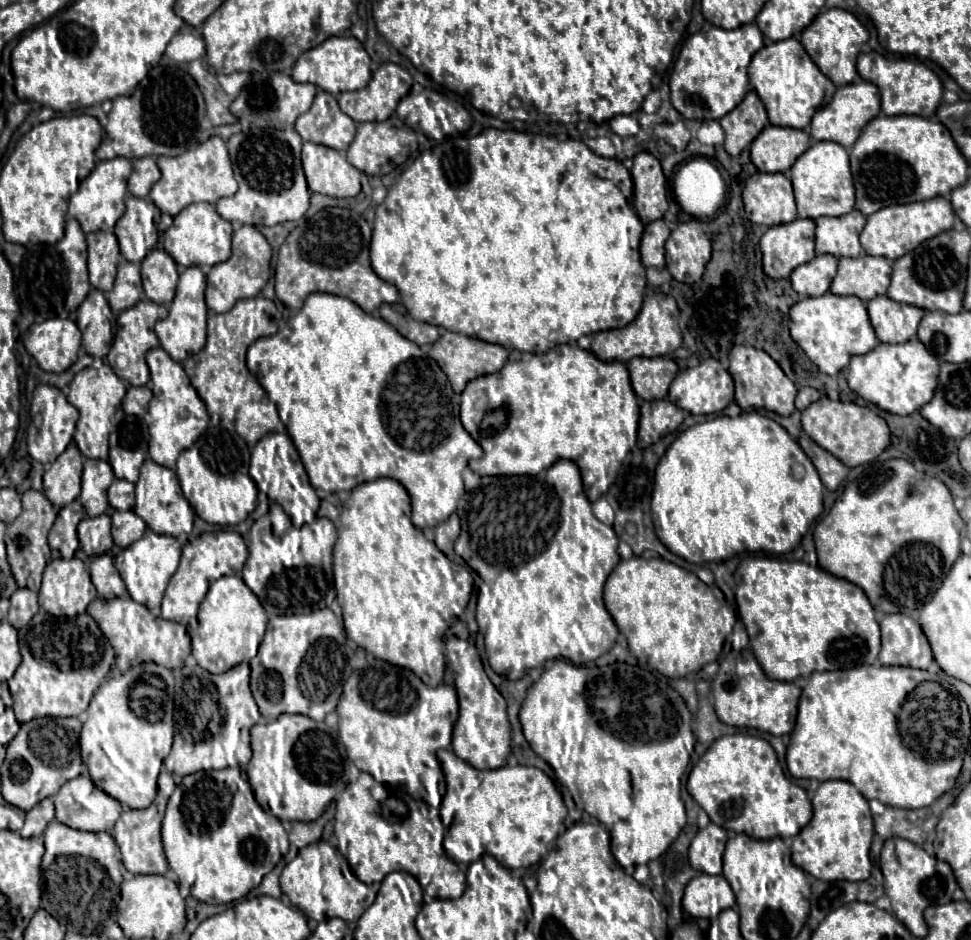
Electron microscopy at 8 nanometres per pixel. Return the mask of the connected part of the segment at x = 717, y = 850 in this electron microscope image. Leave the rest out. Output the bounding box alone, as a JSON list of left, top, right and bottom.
[688,823,728,875]

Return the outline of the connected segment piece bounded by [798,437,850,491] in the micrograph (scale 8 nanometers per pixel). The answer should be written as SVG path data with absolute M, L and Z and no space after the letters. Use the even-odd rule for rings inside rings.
M800 437L798 443L804 449L804 453L810 457L810 461L814 463L814 467L818 469L818 475L820 475L824 487L828 491L836 491L838 485L846 481L850 469L846 465L842 465L836 457L832 457L826 449L822 449L820 445L816 445L810 437Z

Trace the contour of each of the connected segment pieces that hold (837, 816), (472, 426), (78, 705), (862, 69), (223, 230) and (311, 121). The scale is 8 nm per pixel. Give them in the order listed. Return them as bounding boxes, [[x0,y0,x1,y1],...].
[[791,781,874,881],[460,345,638,503],[8,609,114,723],[858,51,942,117],[164,203,232,267],[296,89,356,151]]

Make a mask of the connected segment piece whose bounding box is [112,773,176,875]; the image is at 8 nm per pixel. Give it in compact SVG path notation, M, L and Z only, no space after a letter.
M160 773L158 777L158 795L156 795L156 801L146 807L146 809L128 809L120 815L120 819L116 821L116 827L112 831L112 837L116 839L118 847L120 847L120 853L122 853L122 863L124 867L130 871L130 873L158 873L158 875L164 875L168 871L168 861L166 861L166 855L162 851L162 839L160 839L160 823L162 823L162 817L164 817L164 809L166 809L166 803L168 803L168 797L172 795L174 791L174 779L172 779L172 773Z

